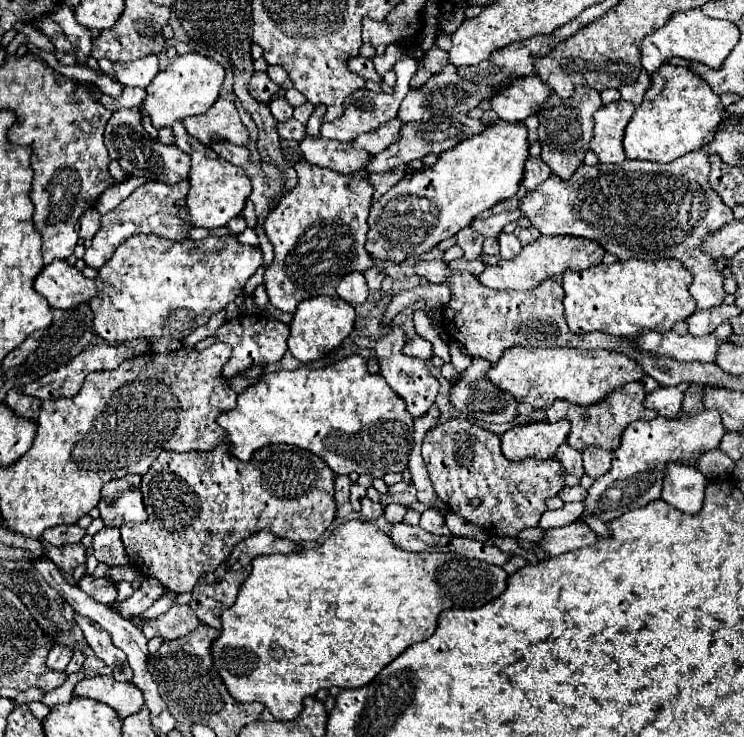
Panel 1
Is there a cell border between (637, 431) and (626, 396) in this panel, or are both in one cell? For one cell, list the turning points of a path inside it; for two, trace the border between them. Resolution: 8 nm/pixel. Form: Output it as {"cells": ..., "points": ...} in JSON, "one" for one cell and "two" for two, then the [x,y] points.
{"cells":"two","points":[[611,451],[614,451],[620,445],[622,434],[628,424],[638,420],[654,420],[659,415]]}

